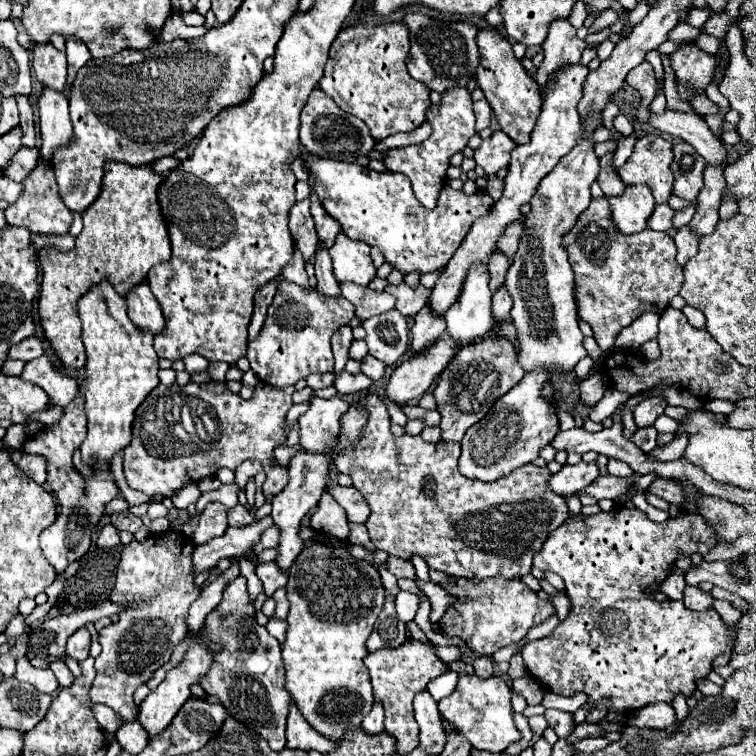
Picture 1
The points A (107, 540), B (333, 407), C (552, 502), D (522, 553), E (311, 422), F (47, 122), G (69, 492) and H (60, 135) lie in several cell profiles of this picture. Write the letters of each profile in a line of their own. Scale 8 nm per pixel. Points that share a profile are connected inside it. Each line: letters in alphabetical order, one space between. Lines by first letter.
A
B E
C D
F H
G

